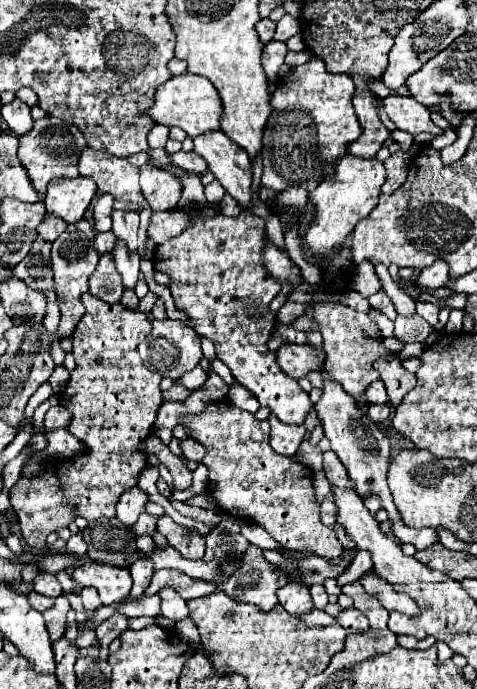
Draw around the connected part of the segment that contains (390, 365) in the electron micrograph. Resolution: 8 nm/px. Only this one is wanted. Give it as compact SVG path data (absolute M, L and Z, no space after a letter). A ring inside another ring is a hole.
M396 355L378 359L374 363L374 367L380 373L380 379L384 381L386 389L388 389L392 407L396 407L402 401L402 397L416 385L416 375L408 373Z

